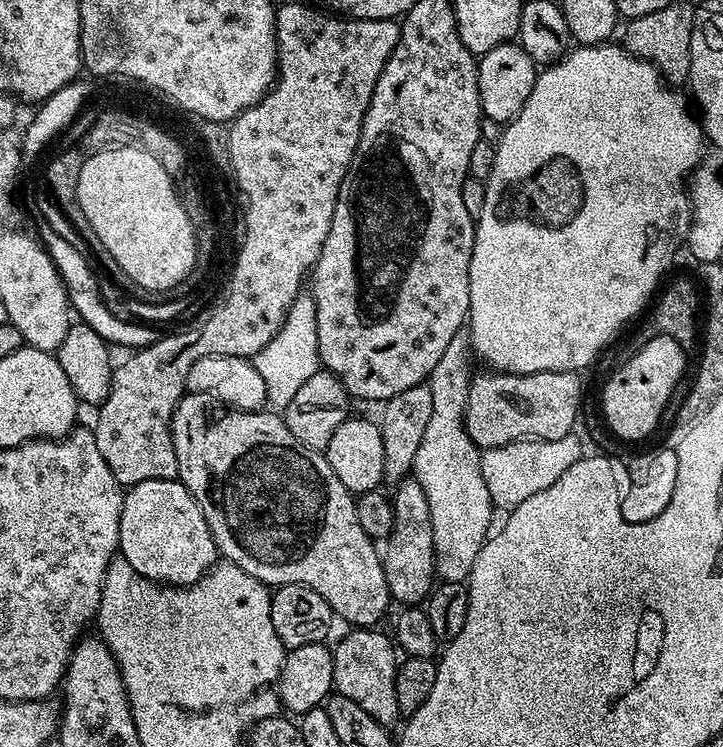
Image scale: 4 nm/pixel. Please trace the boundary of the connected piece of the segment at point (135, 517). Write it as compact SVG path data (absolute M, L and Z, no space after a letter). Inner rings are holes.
M179 479L138 482L125 491L118 552L138 574L165 586L198 582L218 560L210 526L206 526L198 502Z

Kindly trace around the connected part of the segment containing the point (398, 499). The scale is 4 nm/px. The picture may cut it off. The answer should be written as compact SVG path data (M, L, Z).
M405 478L395 485L390 499L394 510L394 526L382 548L384 573L389 597L400 606L416 606L431 593L436 576L434 522L430 522L430 502L415 478Z

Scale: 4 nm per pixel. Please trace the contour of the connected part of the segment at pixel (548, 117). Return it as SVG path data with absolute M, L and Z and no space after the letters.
M616 42L573 47L537 75L534 90L530 90L530 98L526 98L526 106L508 121L501 140L495 144L494 170L490 170L484 181L482 214L475 217L476 237L470 258L470 310L466 328L470 333L471 351L475 355L477 352L488 363L485 365L489 369L514 374L579 373L580 368L595 362L596 355L623 330L624 324L649 307L654 293L661 287L664 271L671 266L676 251L685 243L688 225L692 223L686 181L706 148L704 129L690 107L689 97L685 93L684 96L680 90L665 83L655 64L633 56Z

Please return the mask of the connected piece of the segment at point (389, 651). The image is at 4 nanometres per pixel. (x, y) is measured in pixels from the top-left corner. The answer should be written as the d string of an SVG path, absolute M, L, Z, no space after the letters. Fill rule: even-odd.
M353 627L332 648L334 658L334 688L337 693L351 698L379 724L392 726L401 719L394 682L398 667L398 652L391 635L383 636L372 628Z

